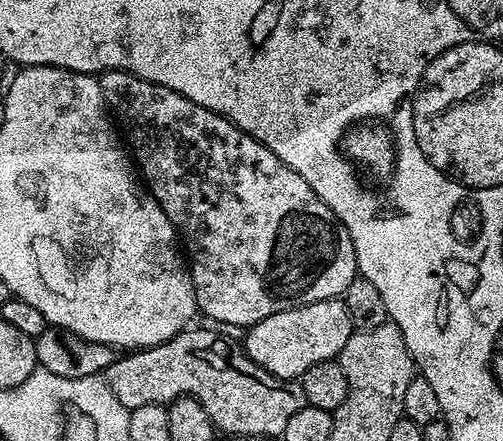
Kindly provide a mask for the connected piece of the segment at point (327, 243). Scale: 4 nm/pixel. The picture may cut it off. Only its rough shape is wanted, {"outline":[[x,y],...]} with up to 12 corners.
{"outline":[[128,71],[98,81],[181,232],[246,329],[337,299],[353,241],[301,173]]}

